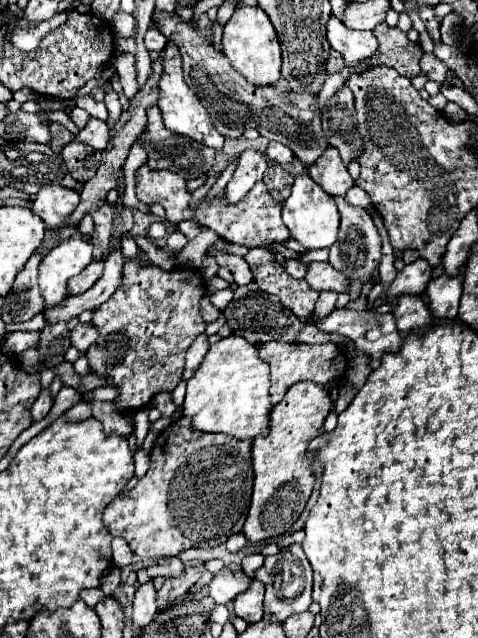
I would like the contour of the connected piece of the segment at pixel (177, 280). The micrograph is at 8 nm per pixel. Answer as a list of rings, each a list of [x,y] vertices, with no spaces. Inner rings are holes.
[[[126,258],[120,284],[118,292],[92,312],[90,324],[98,330],[98,340],[86,356],[100,376],[108,376],[110,384],[120,388],[116,408],[128,410],[140,408],[158,392],[172,392],[178,386],[186,350],[206,330],[200,316],[200,300],[206,294],[200,286],[206,282],[200,270],[190,266],[166,272],[154,264],[140,264],[138,258]]]

